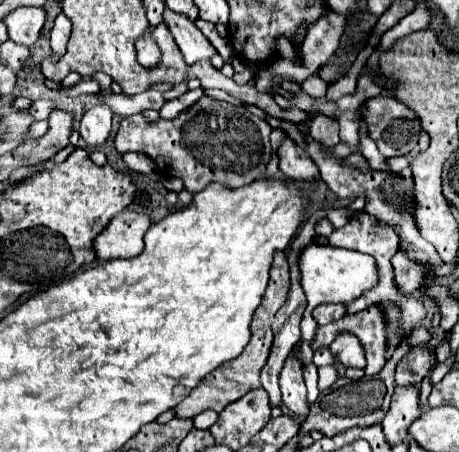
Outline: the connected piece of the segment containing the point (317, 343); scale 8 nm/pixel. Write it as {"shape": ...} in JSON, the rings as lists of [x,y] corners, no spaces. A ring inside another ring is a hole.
{"shape":[[[377,305],[359,311],[355,315],[345,315],[343,319],[333,321],[329,325],[317,327],[315,339],[311,341],[313,351],[321,347],[329,347],[333,339],[341,333],[353,333],[361,341],[367,357],[365,375],[375,375],[377,371],[383,369],[387,337],[385,337],[385,321]]]}

